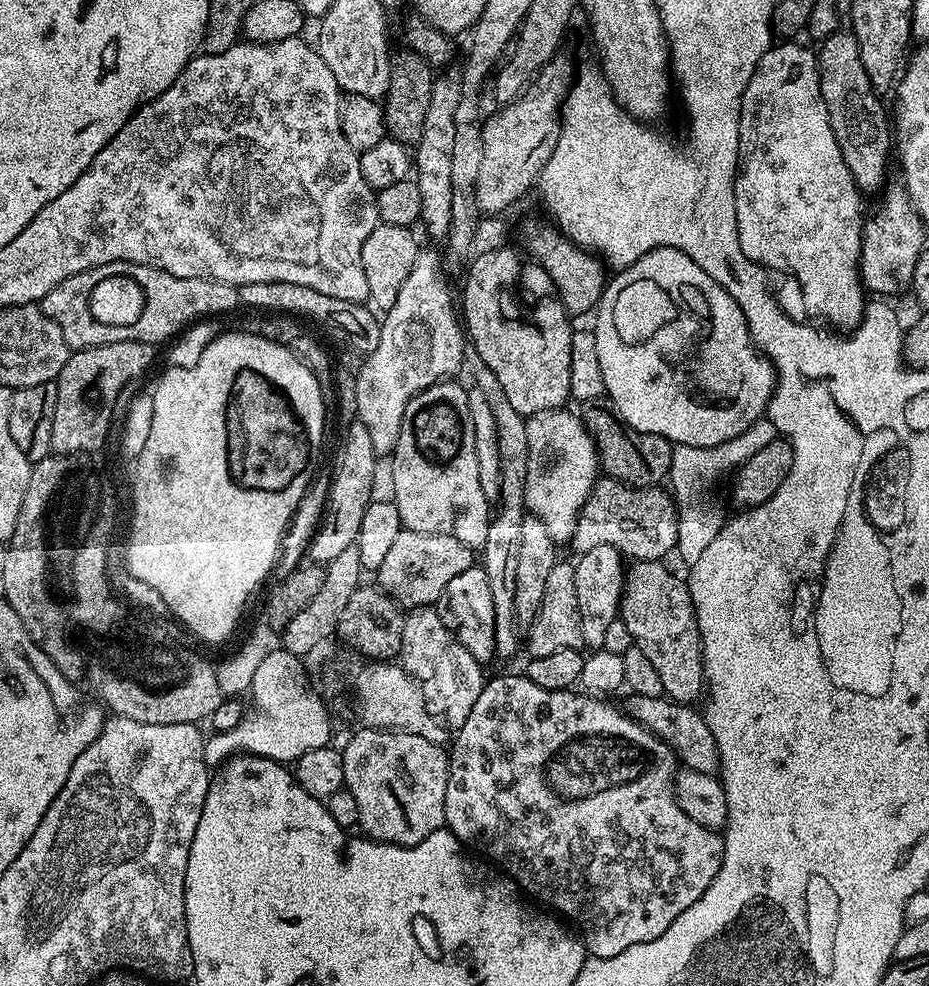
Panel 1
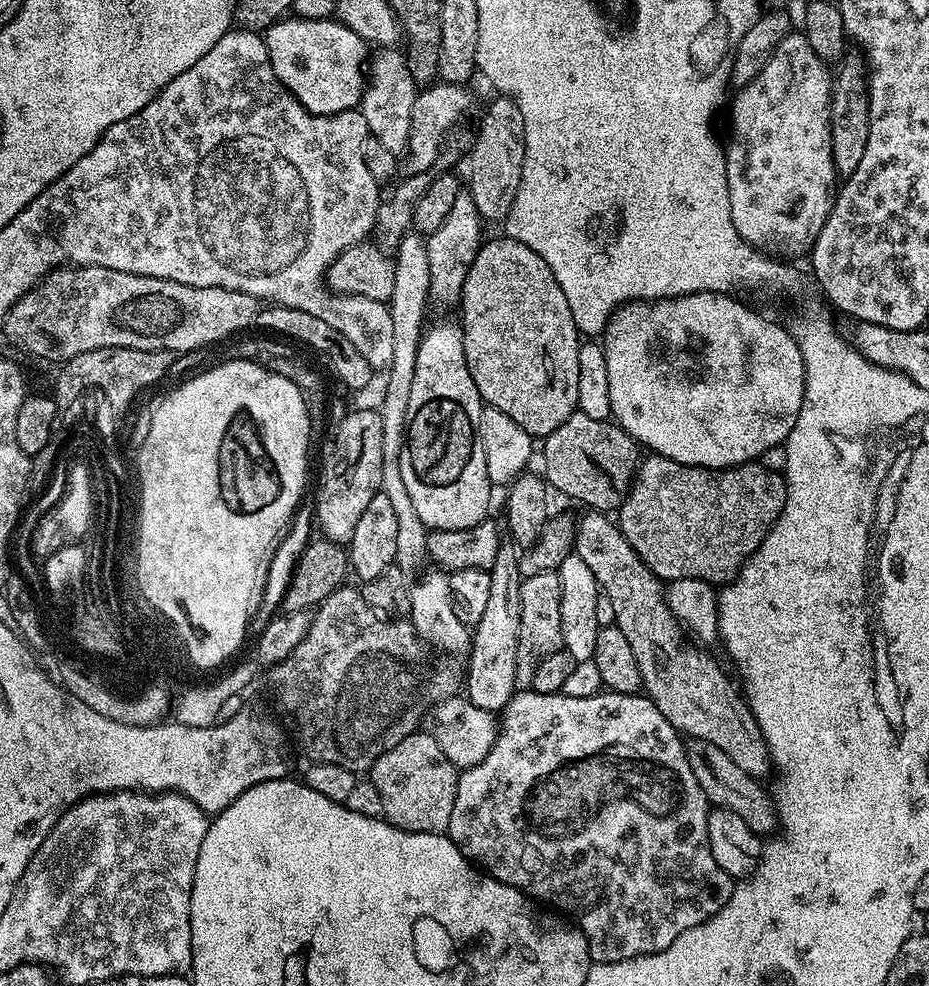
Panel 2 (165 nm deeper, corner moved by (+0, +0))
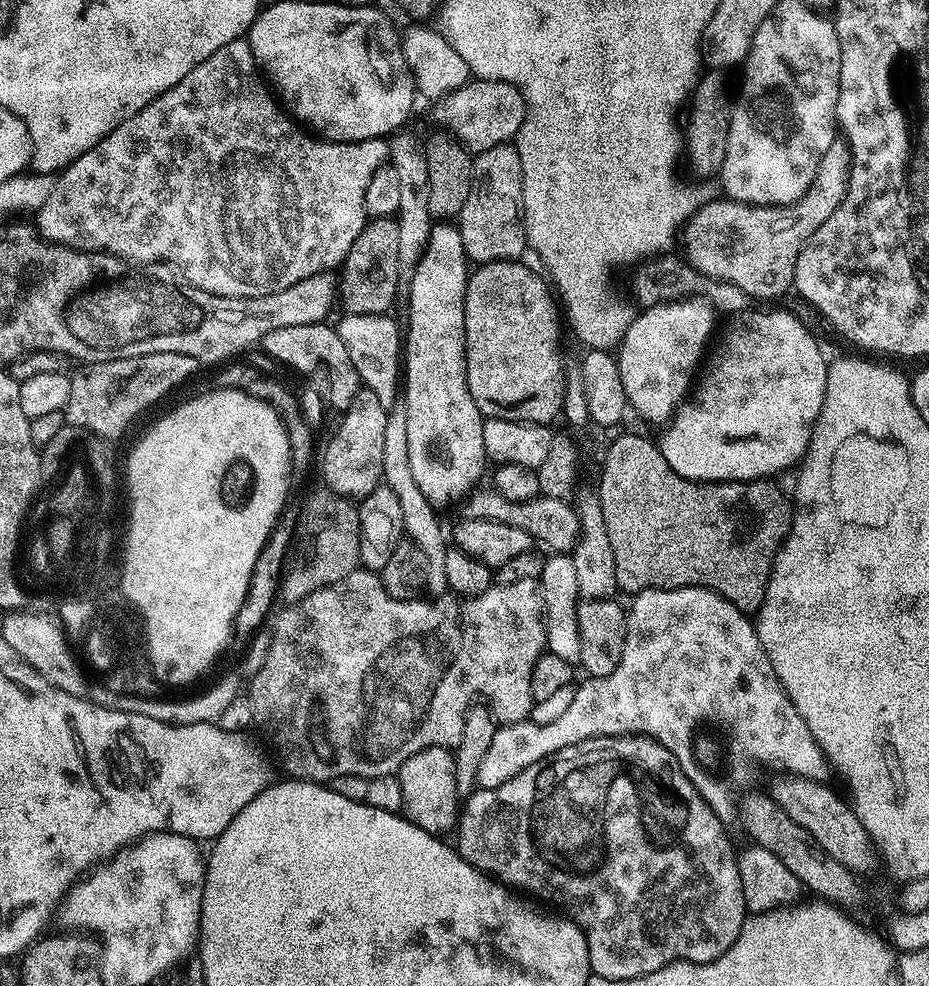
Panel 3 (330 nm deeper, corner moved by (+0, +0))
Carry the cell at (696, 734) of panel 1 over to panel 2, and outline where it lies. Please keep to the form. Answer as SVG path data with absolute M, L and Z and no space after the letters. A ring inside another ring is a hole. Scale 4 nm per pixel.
M689 739L686 751L690 770L694 770L694 778L698 778L698 786L702 786L712 808L732 810L734 814L738 814L738 818L742 818L742 822L746 822L746 826L750 826L750 830L754 830L757 834L777 831L776 805L770 792L763 788L764 784L759 779L742 770L729 755L724 754L710 742Z

